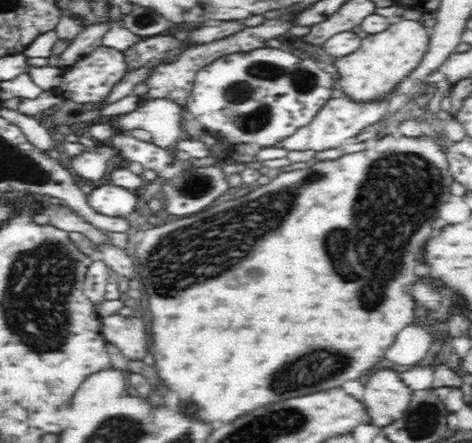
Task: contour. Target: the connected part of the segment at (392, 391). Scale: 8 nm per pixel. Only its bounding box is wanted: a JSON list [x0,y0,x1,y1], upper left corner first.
[362,370,412,426]

